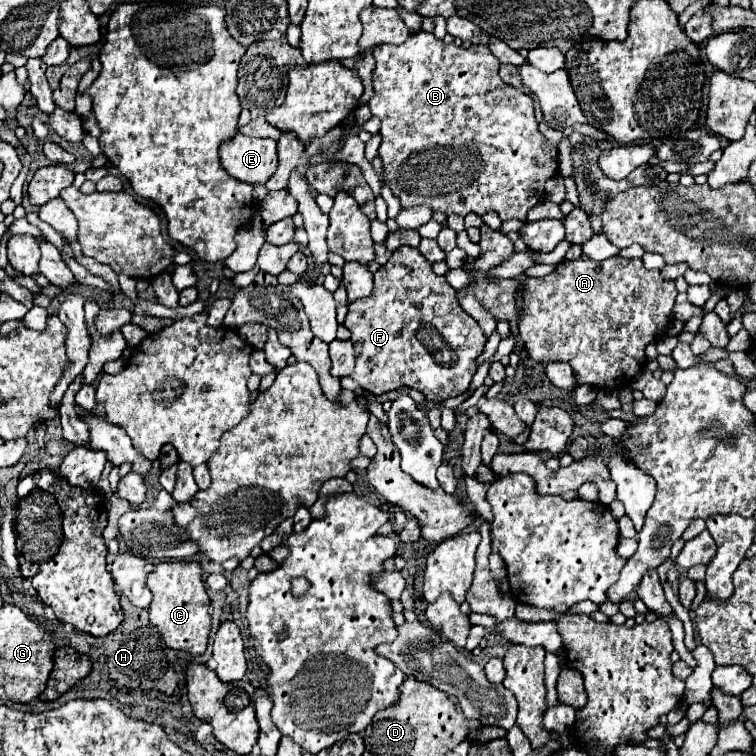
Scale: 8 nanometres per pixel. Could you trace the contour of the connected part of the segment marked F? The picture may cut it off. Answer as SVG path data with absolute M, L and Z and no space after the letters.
M408 245L398 247L388 263L374 273L372 295L348 305L344 327L352 333L350 341L356 351L356 367L350 377L366 393L382 395L406 385L418 389L430 401L458 397L468 389L478 367L478 357L488 341L480 325L458 305L456 291L450 287L446 277L438 277L432 271L432 263L428 263L416 247Z

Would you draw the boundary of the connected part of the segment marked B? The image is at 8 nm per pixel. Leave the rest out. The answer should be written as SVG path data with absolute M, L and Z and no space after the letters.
M416 33L410 35L402 45L378 45L374 49L374 59L376 59L376 69L374 69L374 97L370 99L370 109L372 115L376 115L382 121L382 143L380 143L380 151L378 157L382 159L382 181L390 187L390 191L400 199L402 207L414 207L414 205L428 205L432 207L432 211L442 211L446 215L456 213L460 217L466 217L468 213L476 213L476 215L484 215L488 211L498 213L498 217L504 219L520 219L520 221L528 221L528 211L546 201L546 181L558 175L558 151L556 145L550 143L540 131L538 131L538 121L534 115L534 103L532 97L528 97L526 93L522 93L520 89L506 85L500 77L498 77L498 67L500 61L492 55L492 51L486 45L470 45L466 47L458 47L458 45L446 45L444 41L438 41L432 33Z

